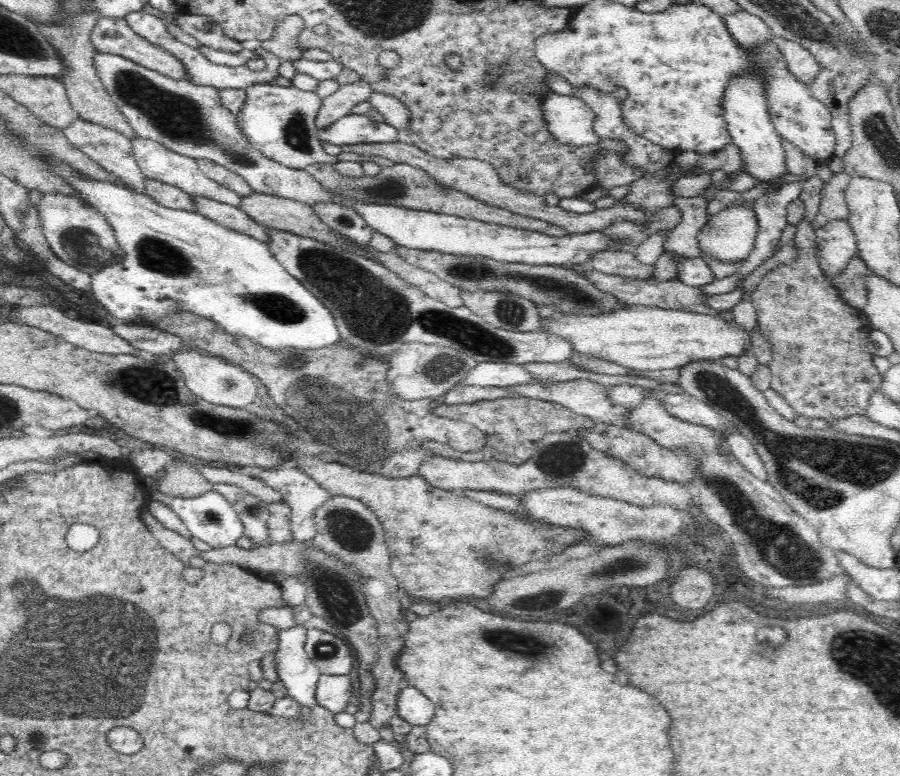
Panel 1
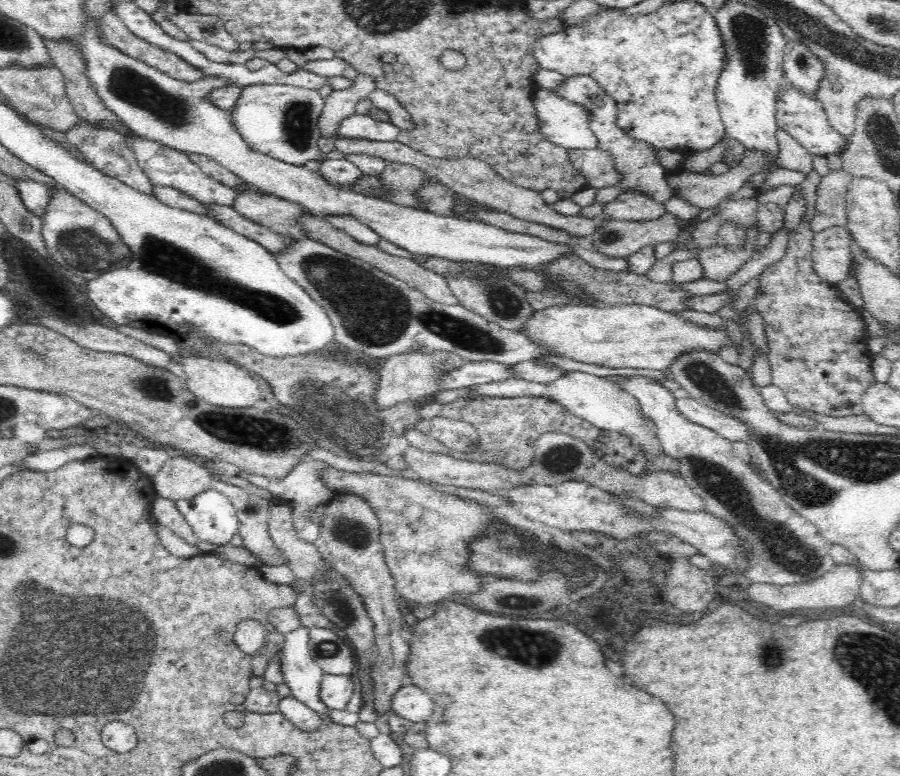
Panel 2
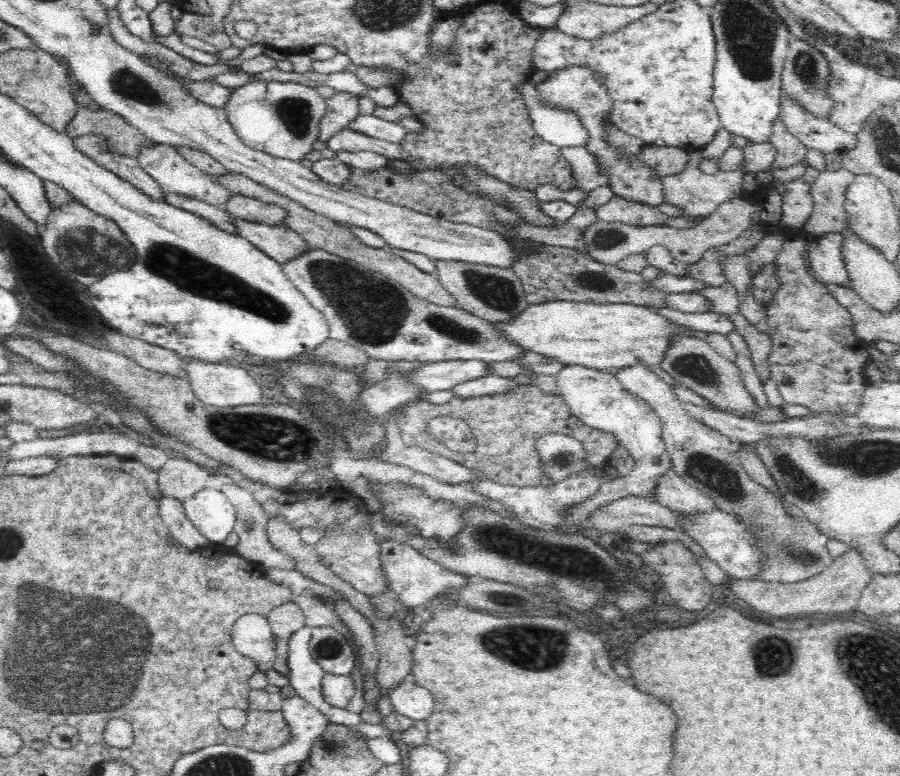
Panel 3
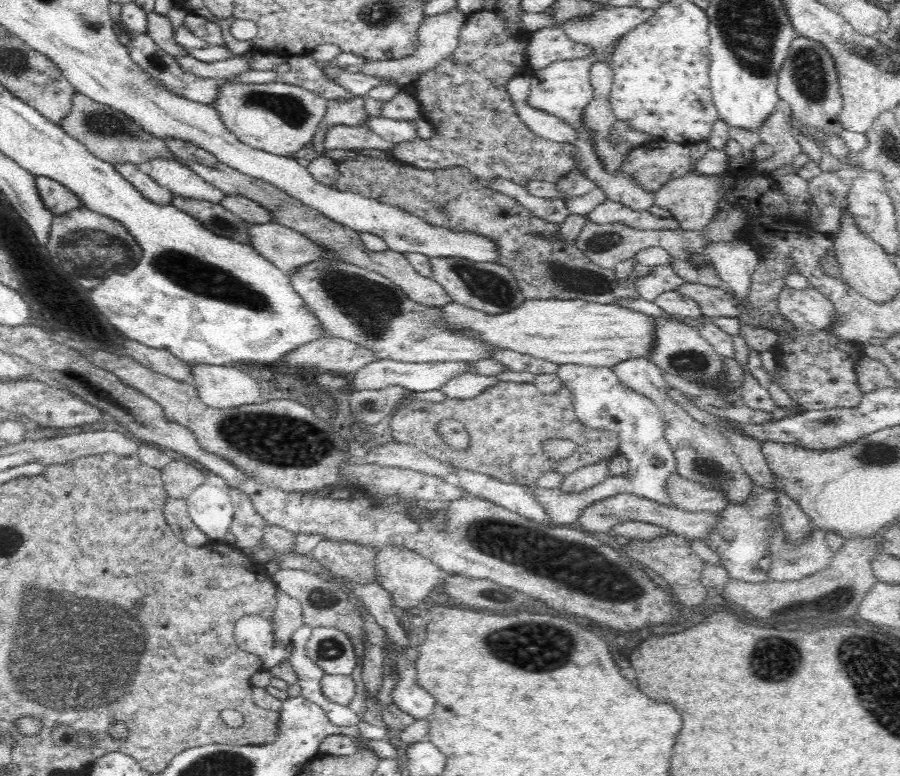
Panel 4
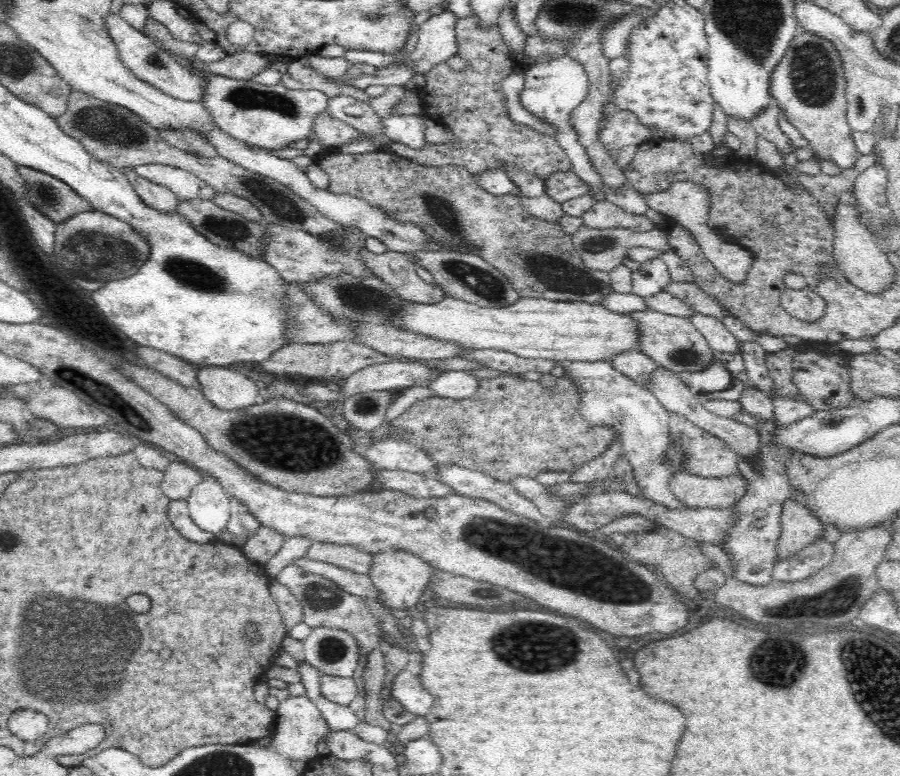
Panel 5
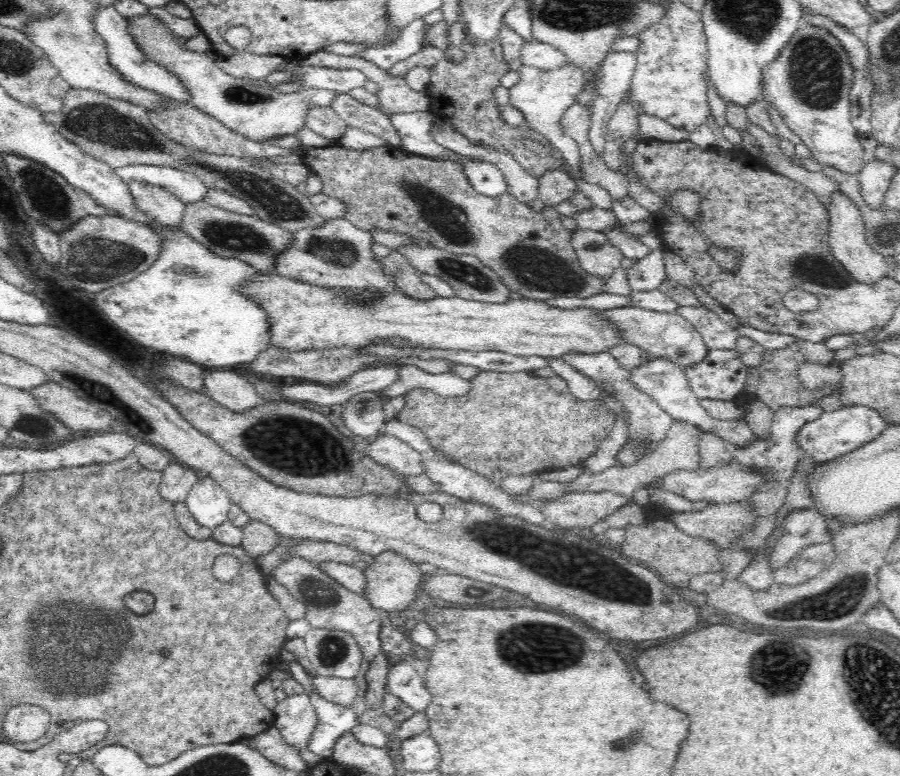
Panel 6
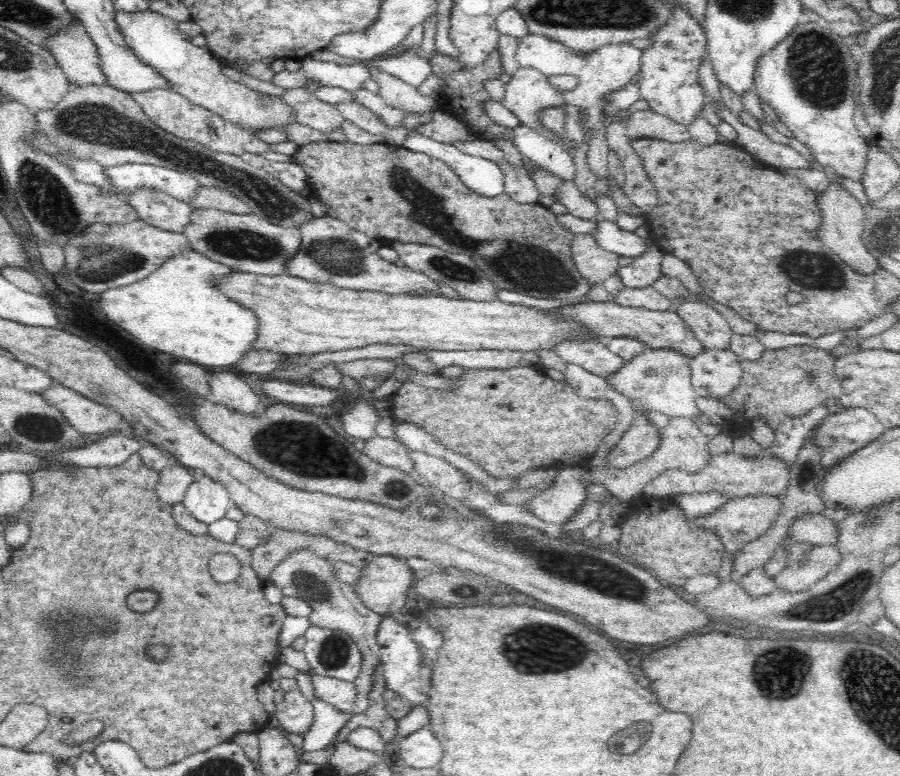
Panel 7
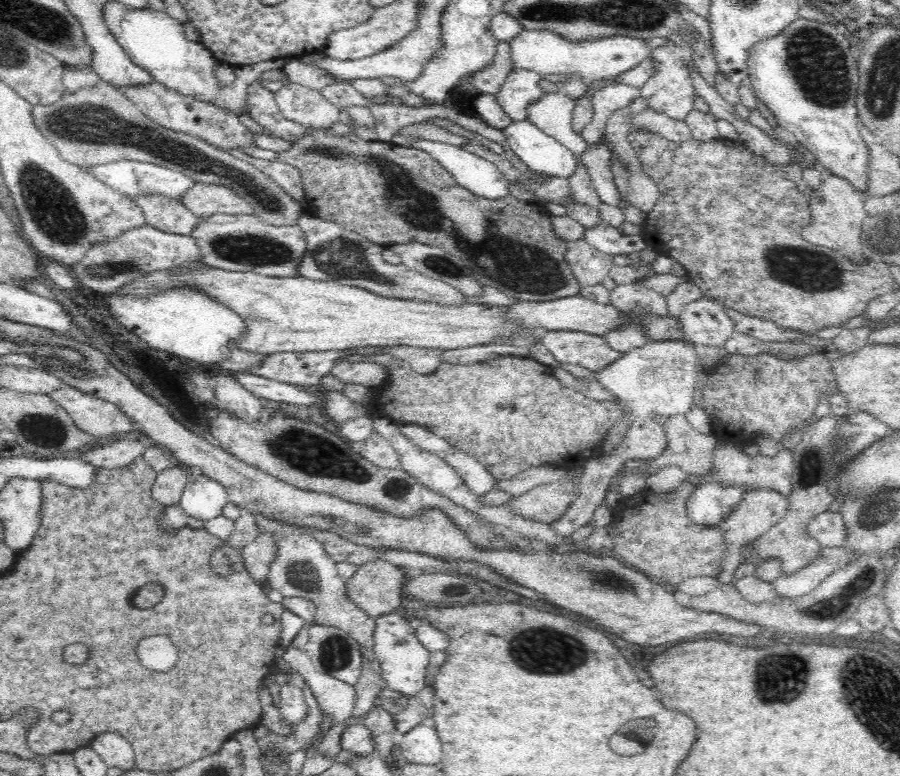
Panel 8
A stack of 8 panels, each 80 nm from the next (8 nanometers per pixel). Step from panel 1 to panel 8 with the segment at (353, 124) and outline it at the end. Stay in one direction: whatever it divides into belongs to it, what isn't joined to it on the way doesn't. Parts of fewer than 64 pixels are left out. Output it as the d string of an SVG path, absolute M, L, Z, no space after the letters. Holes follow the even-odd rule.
M415 139L414 141L412 148L418 148L430 154L454 176L460 186L467 188L470 192L476 194L476 196L482 196L492 200L506 198L506 196L510 195L507 178L494 163L467 152L458 146L452 146L442 142L433 142L433 140L430 139Z

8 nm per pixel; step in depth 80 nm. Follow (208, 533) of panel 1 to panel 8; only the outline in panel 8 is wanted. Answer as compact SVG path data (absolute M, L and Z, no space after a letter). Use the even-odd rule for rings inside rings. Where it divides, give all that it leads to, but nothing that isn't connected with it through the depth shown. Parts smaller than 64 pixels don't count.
M191 476L186 483L179 506L197 520L212 520L222 516L224 506L230 502L224 486L204 476Z

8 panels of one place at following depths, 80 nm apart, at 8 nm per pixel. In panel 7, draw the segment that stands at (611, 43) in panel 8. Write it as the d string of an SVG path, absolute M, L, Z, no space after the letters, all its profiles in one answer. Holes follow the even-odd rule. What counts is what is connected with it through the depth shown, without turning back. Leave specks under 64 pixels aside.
M526 34L519 40L520 44L518 44L516 59L520 67L539 70L546 77L551 75L572 75L578 77L579 84L576 88L573 91L563 92L564 103L578 106L589 113L586 126L592 129L592 138L588 140L588 166L597 176L594 190L599 196L609 195L612 181L610 181L610 171L608 171L608 156L611 149L608 147L605 134L611 118L603 113L605 96L616 92L616 90L620 92L620 88L632 83L632 78L640 72L642 67L643 51L631 46L629 42L622 42L622 44L602 46L596 52L590 52L590 54L575 54L564 44L540 34Z

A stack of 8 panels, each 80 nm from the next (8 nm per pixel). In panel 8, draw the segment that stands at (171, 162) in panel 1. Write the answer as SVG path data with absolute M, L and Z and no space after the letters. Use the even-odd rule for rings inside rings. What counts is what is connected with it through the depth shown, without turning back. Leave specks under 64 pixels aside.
M124 160L110 164L89 166L87 171L114 190L129 196L132 200L142 196L142 194L149 194L150 196L152 194L163 194L170 198L179 199L188 189L195 185L194 179L183 172L176 172L176 170L170 170L164 166L148 162Z

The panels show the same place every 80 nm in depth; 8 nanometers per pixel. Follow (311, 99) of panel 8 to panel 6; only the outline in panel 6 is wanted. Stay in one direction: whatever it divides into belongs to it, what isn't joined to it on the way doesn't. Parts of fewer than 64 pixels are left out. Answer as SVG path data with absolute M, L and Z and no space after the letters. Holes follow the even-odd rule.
M309 106L305 114L305 126L311 128L316 134L332 139L340 140L348 128L332 106Z

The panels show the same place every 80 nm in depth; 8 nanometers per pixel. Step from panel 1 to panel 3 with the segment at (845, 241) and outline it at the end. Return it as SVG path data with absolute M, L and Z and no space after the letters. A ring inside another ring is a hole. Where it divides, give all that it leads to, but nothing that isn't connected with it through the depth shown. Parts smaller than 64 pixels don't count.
M828 232L813 236L812 249L809 251L810 267L823 281L839 285L849 281L841 253L844 237L844 232Z

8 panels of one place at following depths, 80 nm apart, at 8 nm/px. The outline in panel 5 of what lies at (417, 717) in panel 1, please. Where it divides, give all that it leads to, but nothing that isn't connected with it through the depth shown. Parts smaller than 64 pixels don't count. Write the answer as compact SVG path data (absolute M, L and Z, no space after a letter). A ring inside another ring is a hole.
M404 669L392 681L390 694L404 709L425 717L432 708L433 696L423 687L419 676Z

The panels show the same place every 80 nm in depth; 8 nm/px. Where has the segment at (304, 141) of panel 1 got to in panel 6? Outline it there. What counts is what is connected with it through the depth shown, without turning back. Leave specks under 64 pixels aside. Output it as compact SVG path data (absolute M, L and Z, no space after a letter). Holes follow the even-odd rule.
M144 14L142 16L134 16L134 18L126 18L128 23L128 31L136 40L136 45L140 47L142 53L146 57L154 60L164 68L170 70L170 73L176 75L182 85L188 89L190 93L189 102L198 107L204 113L216 118L220 123L227 126L228 129L252 140L258 142L266 142L274 137L286 136L286 134L293 134L297 136L297 132L305 126L305 114L309 106L331 106L334 98L338 94L334 90L327 90L324 88L310 88L309 90L299 91L296 93L280 93L276 88L260 88L250 80L235 78L223 72L218 68L215 60L205 52L192 52L188 50L182 43L183 40L177 38L174 33L170 31L163 23L155 18L152 14Z

